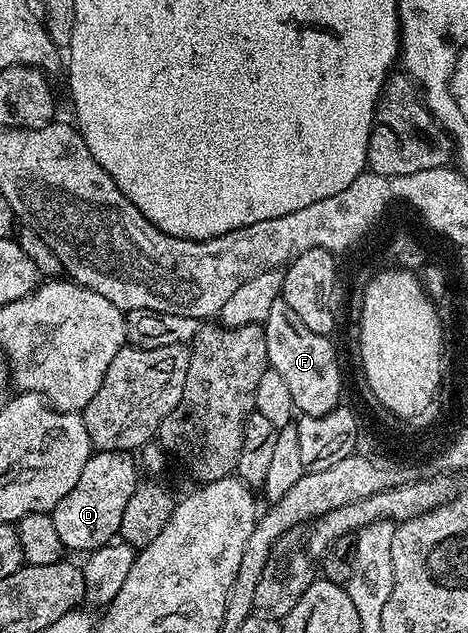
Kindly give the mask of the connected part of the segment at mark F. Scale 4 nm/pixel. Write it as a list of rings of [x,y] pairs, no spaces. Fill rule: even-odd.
[[[281,299],[275,301],[269,307],[269,315],[262,322],[263,334],[265,335],[265,347],[267,348],[267,364],[270,368],[277,370],[281,379],[289,386],[289,395],[293,395],[293,403],[296,410],[302,415],[325,415],[333,411],[339,404],[339,392],[343,389],[343,377],[339,374],[339,357],[335,354],[335,345],[330,336],[309,331],[297,315],[293,315],[293,307]]]

